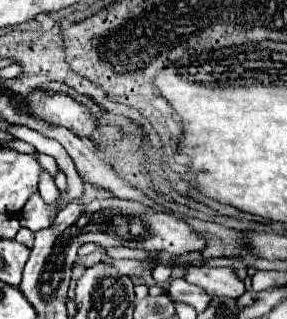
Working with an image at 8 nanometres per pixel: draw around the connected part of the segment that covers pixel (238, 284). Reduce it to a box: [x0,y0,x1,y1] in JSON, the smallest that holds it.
[186,267,246,299]

